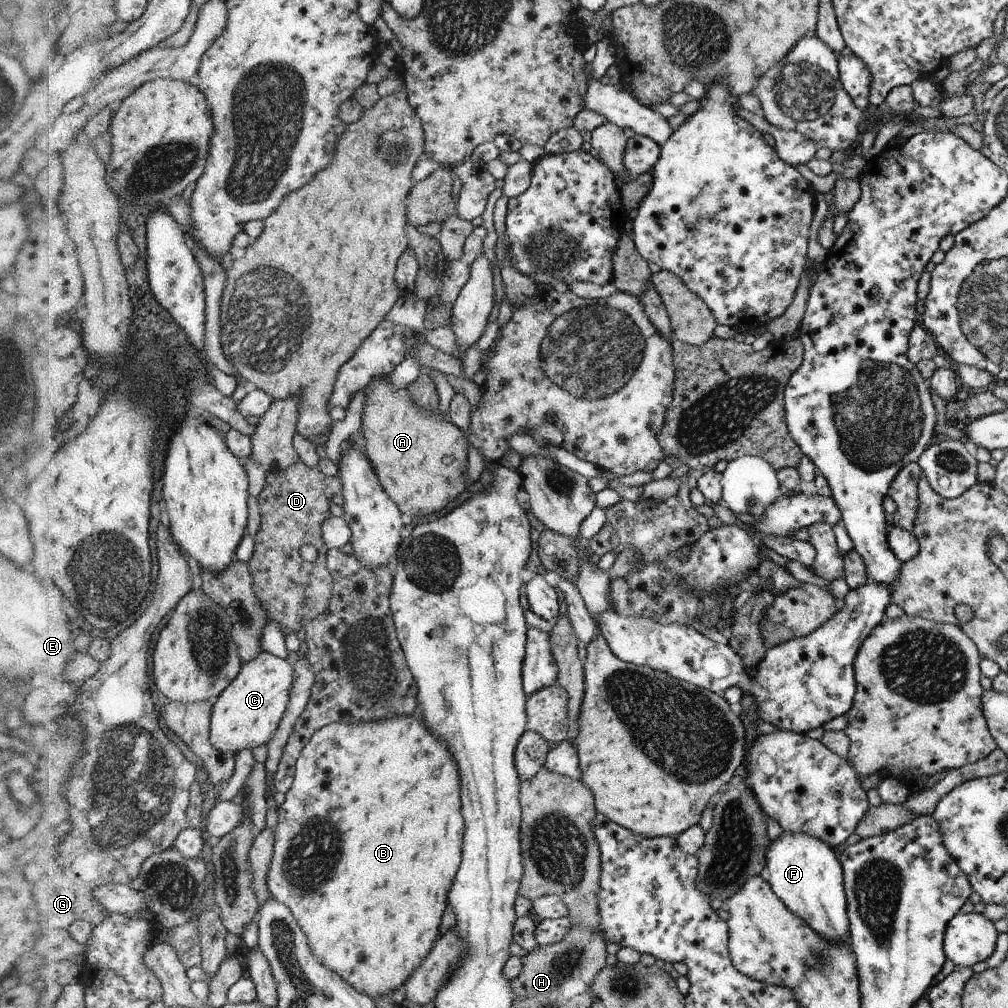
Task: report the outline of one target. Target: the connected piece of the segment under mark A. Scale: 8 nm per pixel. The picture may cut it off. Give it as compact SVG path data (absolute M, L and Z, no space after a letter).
M389 376L373 380L365 388L367 402L361 417L361 430L366 440L366 458L379 477L379 483L387 491L387 495L398 505L400 512L410 514L412 518L420 518L440 512L452 500L466 490L466 446L465 434L449 418L444 423L444 417L438 412L432 416L430 412L421 412L410 399L407 388L396 392L389 384Z

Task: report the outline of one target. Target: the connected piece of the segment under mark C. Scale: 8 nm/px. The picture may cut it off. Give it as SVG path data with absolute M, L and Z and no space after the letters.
M268 651L244 662L240 676L215 700L211 720L214 746L221 751L238 754L252 748L257 752L262 744L269 744L291 706L294 676L293 664L288 659Z

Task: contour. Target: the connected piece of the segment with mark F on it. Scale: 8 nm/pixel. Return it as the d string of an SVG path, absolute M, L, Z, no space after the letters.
M782 833L767 850L766 879L771 883L776 896L796 916L805 920L821 937L832 943L850 943L851 923L847 915L847 895L843 885L843 868L840 868L840 860L836 854L828 848L826 842L808 833Z

